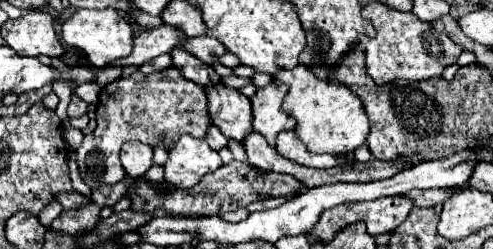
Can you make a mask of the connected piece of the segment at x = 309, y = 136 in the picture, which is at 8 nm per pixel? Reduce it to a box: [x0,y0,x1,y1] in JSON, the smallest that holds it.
[275,65,371,157]

